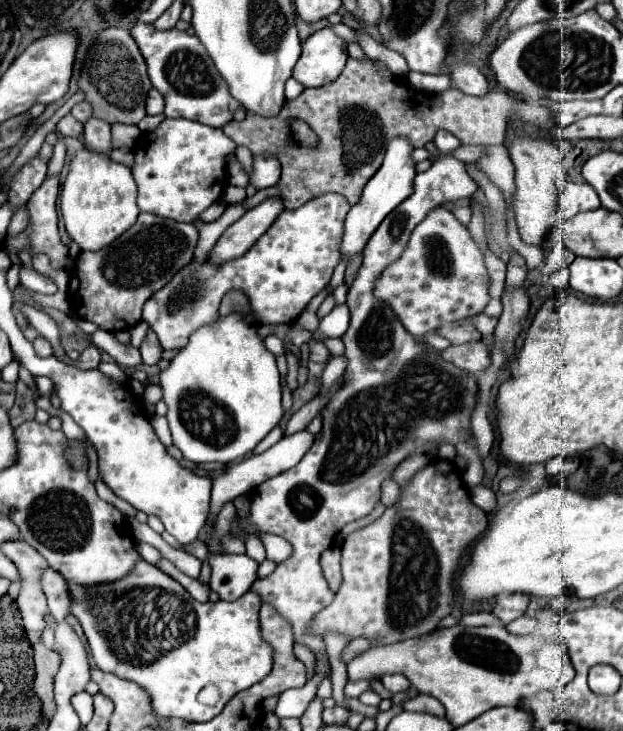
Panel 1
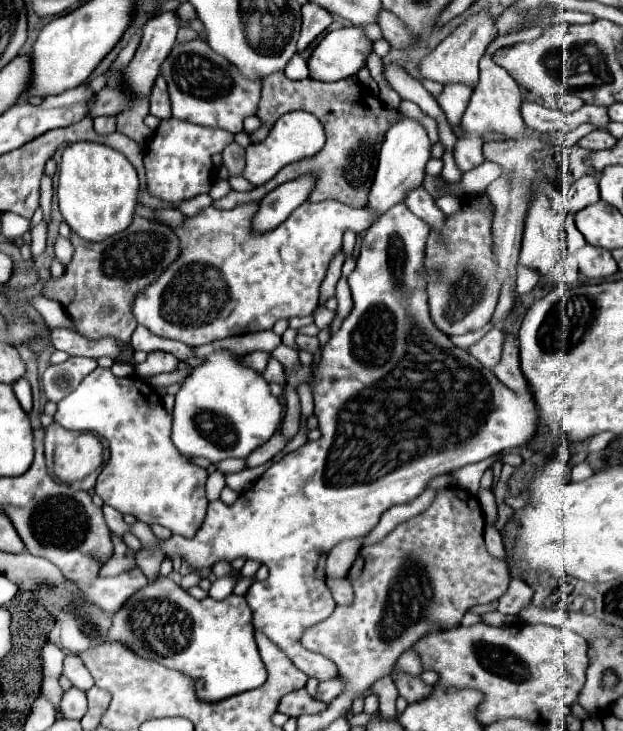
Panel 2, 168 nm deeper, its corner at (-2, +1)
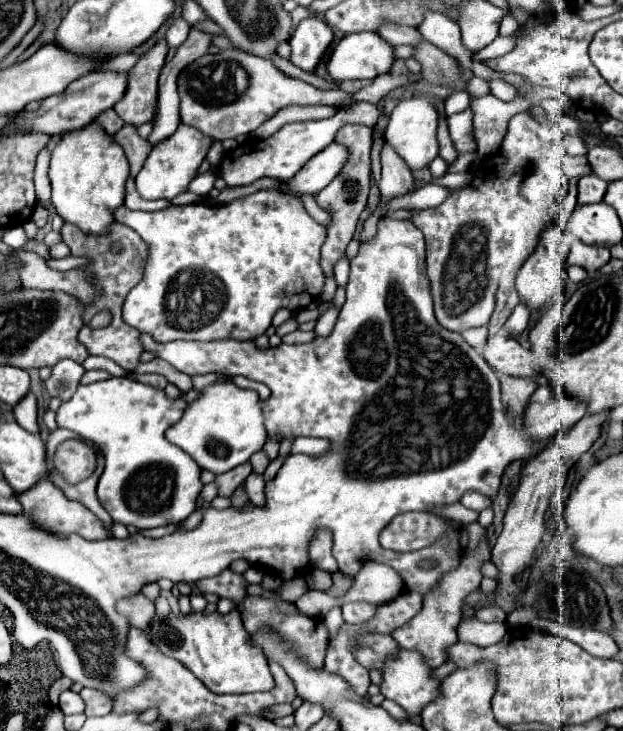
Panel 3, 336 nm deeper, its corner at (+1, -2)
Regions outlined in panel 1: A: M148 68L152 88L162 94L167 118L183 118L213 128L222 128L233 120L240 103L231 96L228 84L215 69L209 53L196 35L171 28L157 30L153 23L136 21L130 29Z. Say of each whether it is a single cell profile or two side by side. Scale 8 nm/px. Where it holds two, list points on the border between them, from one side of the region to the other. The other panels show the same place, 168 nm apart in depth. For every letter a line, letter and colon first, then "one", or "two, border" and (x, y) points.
A: one

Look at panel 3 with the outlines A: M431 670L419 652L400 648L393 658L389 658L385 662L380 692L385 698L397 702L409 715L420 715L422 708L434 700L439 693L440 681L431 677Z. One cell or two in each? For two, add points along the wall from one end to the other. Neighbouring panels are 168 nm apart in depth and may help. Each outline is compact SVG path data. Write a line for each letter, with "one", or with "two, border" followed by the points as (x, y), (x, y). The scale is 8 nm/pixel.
A: one

